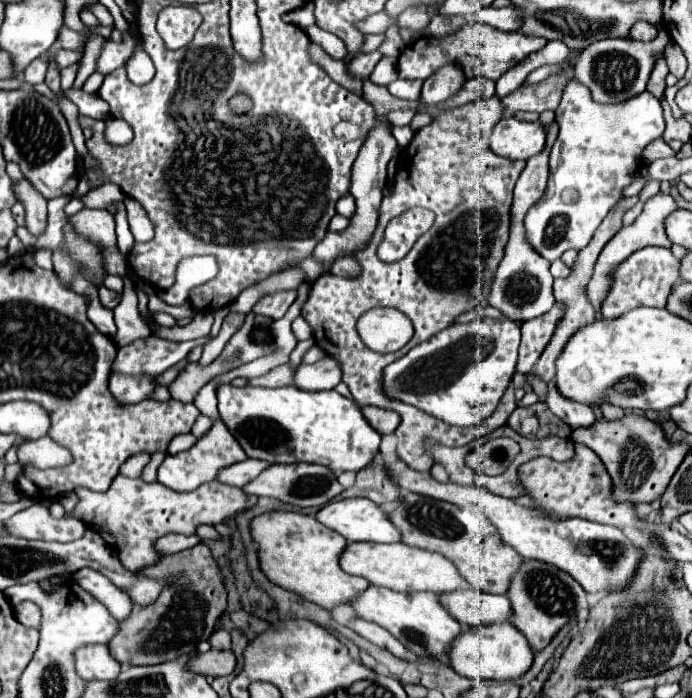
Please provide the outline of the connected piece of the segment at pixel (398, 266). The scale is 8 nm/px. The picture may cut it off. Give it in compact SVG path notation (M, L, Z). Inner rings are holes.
M493 97L493 99L481 99L481 101L475 101L475 103L467 103L463 107L445 111L445 113L437 115L421 131L417 131L415 137L411 139L411 143L399 155L397 177L395 177L395 183L393 183L393 195L387 195L381 201L379 223L377 223L377 229L373 233L373 239L369 241L365 251L355 255L355 259L363 267L361 275L357 279L341 279L341 277L335 277L331 273L321 275L313 283L309 299L301 309L301 315L313 327L315 343L327 355L333 355L341 363L341 367L343 367L343 383L349 387L353 399L361 407L363 405L377 405L377 407L383 407L383 409L393 409L393 411L397 411L401 415L401 425L395 431L395 435L399 439L397 441L397 455L411 469L419 469L419 471L429 471L431 465L433 465L433 457L425 449L425 443L429 439L437 441L439 445L459 447L459 445L467 445L467 443L475 441L477 437L481 437L485 433L491 433L493 429L505 425L509 415L515 409L513 391L515 391L515 387L523 387L523 379L525 379L523 375L515 375L511 385L509 385L509 391L505 393L505 399L501 399L501 407L497 407L497 411L487 419L487 423L477 425L477 427L469 427L469 429L461 429L461 427L441 423L439 419L433 419L431 415L425 415L425 413L421 413L415 407L409 407L405 403L391 403L391 399L385 399L385 393L381 391L381 373L389 363L403 357L409 349L413 349L421 341L427 341L435 333L449 327L453 323L453 319L457 315L461 315L471 305L471 301L475 301L471 297L471 289L477 289L477 291L481 289L483 293L489 293L493 275L497 271L497 263L503 259L503 251L505 251L505 245L507 245L507 239L509 239L509 209L511 209L511 201L513 201L513 187L515 187L517 175L521 175L521 169L525 167L525 161L521 161L521 159L517 159L517 161L505 159L505 157L499 157L499 155L495 155L491 151L491 147L489 147L489 131L497 123L497 119L501 119L501 103L499 103L497 97ZM411 207L425 207L425 209L435 211L435 215L437 215L435 225L413 245L409 255L405 255L401 261L383 263L377 257L377 247L379 247L379 243L383 239L385 225L393 217L401 215L403 211L407 211ZM373 307L393 307L393 309L399 309L401 313L405 313L411 319L413 327L415 327L415 335L413 335L411 343L407 343L399 351L387 353L387 355L375 353L367 345L363 345L355 323L365 311L369 311Z

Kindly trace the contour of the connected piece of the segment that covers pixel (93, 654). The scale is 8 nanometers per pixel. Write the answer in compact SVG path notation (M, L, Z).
M83 645L75 651L75 669L83 681L109 681L121 671L121 665L109 655L107 645Z

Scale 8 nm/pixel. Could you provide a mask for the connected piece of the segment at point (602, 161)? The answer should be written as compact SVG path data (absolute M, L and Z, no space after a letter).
M575 79L565 85L555 115L561 131L549 159L549 183L543 197L527 211L523 219L527 243L547 261L559 259L567 249L583 249L593 239L595 229L601 225L609 209L619 199L623 199L623 187L641 175L639 163L645 145L661 137L665 131L661 103L653 95L649 95L649 91L643 91L641 95L637 95L637 99L631 99L621 107L601 107L601 103L593 103L593 99L589 99L589 91L585 91L585 87L581 87L581 83L577 83Z

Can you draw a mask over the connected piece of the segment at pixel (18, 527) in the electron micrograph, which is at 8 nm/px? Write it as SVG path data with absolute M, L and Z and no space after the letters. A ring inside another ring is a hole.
M41 503L15 513L3 521L5 531L15 537L41 539L41 541L75 541L83 537L85 525L77 519L55 519L49 515L49 509Z

